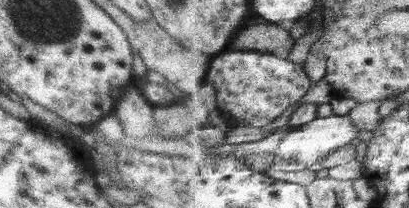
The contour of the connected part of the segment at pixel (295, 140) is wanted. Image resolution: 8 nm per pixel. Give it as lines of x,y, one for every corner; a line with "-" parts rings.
331,115
325,118
316,118
314,121
295,129
290,128
286,136
280,141
276,152
277,159
293,161
298,160
305,165
306,168
313,167
323,163
333,151
346,147
357,141
356,137
360,137
361,127
355,125
349,115
339,116

